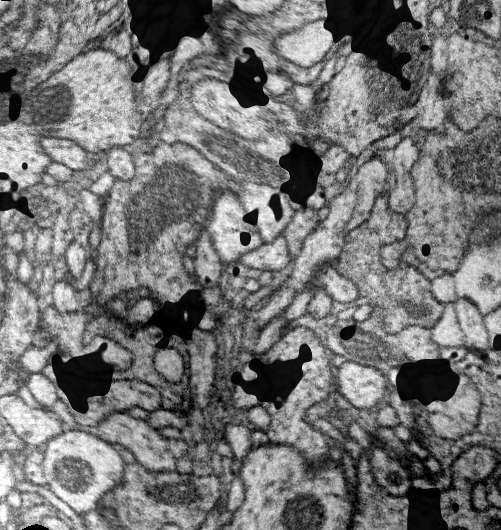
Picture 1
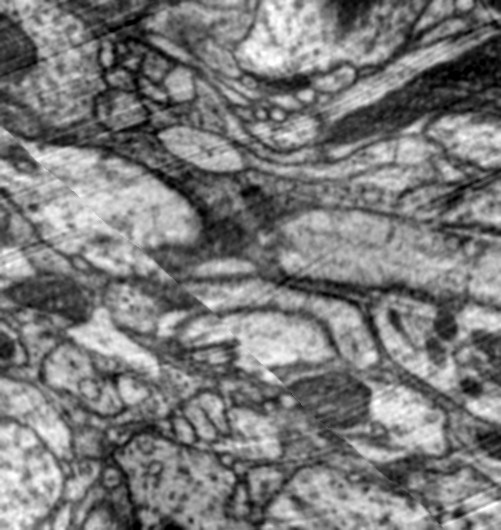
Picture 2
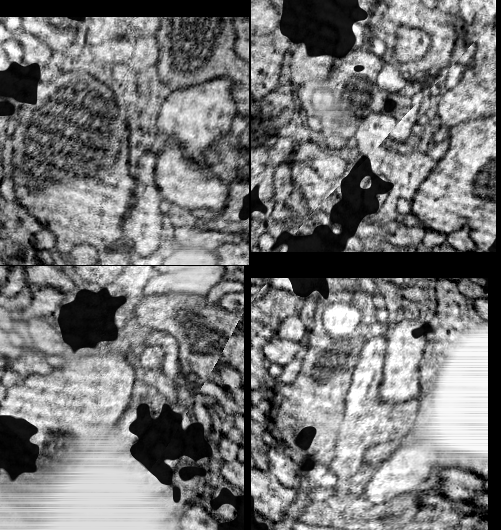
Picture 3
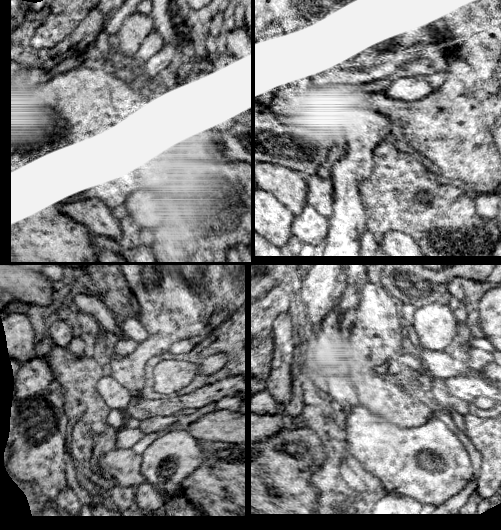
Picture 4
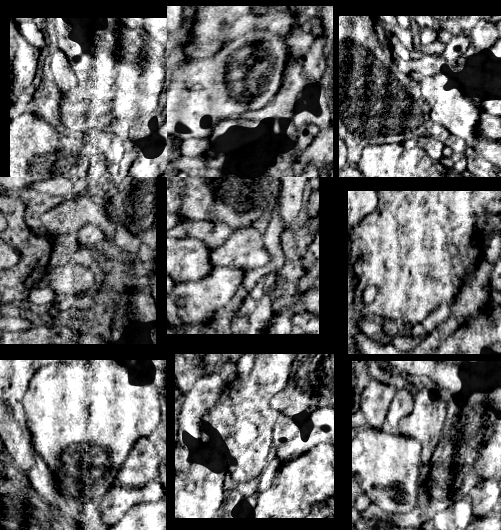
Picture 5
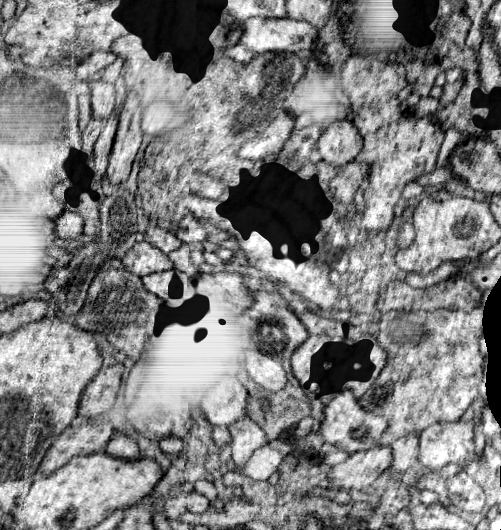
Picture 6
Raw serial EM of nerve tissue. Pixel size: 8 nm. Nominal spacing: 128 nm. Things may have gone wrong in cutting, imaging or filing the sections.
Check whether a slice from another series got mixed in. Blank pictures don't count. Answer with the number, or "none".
2

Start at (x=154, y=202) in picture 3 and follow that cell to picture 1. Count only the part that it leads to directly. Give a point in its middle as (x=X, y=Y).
(x=334, y=159)

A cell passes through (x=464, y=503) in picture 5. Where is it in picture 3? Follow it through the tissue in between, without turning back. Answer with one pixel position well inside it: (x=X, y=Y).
(x=399, y=475)

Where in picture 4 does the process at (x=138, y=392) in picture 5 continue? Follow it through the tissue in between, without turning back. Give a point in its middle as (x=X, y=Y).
(x=81, y=116)

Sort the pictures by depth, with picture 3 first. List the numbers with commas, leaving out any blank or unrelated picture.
3, 1, 4, 6, 5

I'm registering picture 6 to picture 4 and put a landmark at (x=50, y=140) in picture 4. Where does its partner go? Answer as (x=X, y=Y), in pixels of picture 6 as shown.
(x=18, y=453)

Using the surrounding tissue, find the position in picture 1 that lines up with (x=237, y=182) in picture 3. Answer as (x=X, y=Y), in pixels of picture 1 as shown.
(x=343, y=243)

